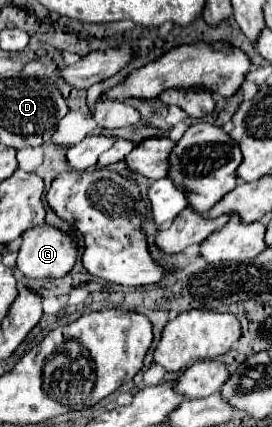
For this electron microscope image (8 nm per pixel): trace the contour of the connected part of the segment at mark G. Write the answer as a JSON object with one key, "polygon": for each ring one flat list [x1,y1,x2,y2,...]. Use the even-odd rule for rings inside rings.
{"polygon":[[38,225,22,235,16,267,30,279,58,279,74,267,74,261,76,243,72,237,50,225]]}

